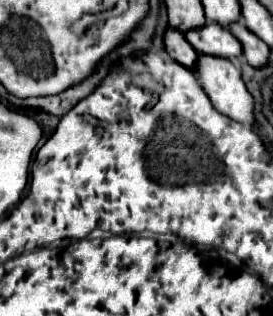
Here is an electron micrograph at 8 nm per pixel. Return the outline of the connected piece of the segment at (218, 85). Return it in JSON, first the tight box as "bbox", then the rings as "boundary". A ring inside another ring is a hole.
{"bbox":[195,54,257,128],"boundary":[[[200,54],[195,72],[201,78],[201,86],[205,88],[207,96],[211,98],[211,102],[213,102],[217,112],[228,116],[231,120],[239,122],[239,124],[243,124],[243,126],[247,126],[247,128],[255,128],[257,126],[255,100],[249,94],[249,90],[247,90],[247,86],[243,82],[243,76],[241,76],[241,68],[235,62],[225,60],[225,58],[215,58],[215,56]]]}

